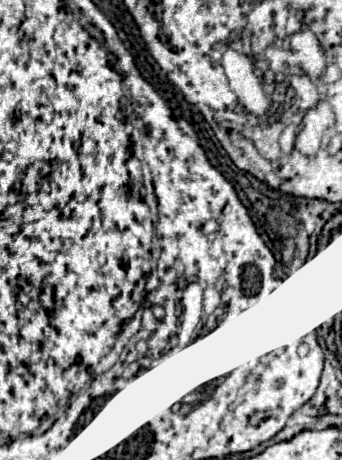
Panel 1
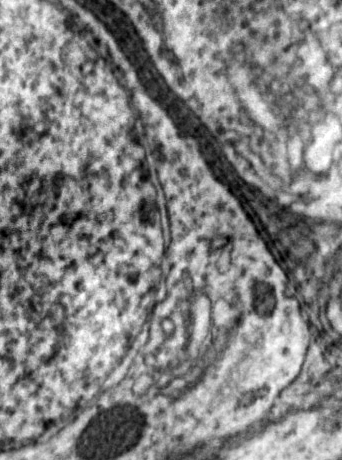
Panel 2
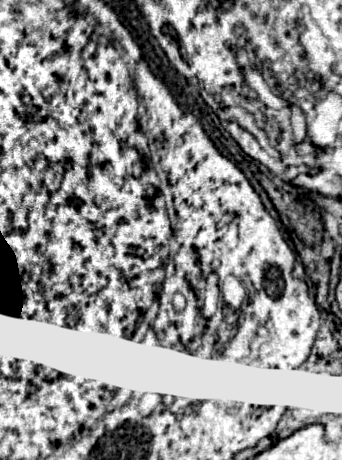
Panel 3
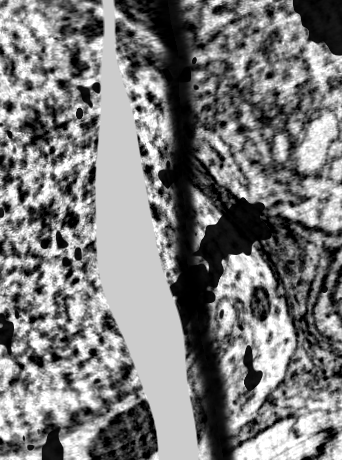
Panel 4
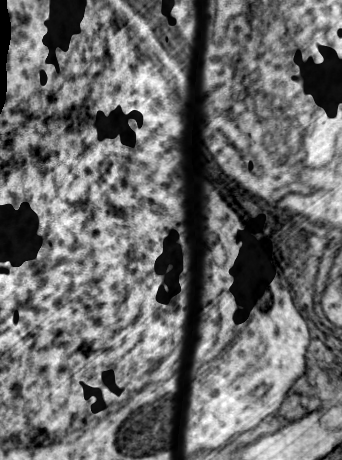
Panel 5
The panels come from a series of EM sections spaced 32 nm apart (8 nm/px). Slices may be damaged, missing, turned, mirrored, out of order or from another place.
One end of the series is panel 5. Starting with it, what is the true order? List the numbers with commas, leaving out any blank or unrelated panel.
5, 4, 3, 2, 1

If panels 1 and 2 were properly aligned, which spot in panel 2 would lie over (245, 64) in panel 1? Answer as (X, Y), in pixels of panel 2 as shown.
(248, 74)

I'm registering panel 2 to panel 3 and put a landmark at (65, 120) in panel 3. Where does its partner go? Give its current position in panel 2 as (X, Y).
(61, 135)

